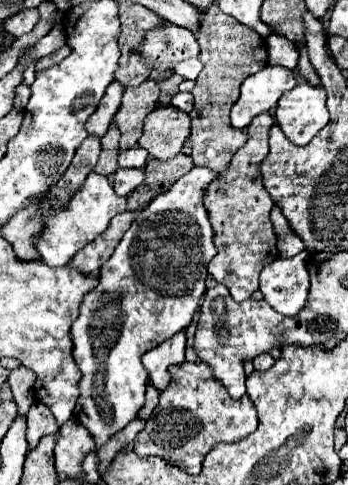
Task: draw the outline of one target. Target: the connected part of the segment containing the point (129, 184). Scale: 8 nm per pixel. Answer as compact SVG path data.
M118 169L114 173L114 191L122 197L130 195L144 179L142 169Z

